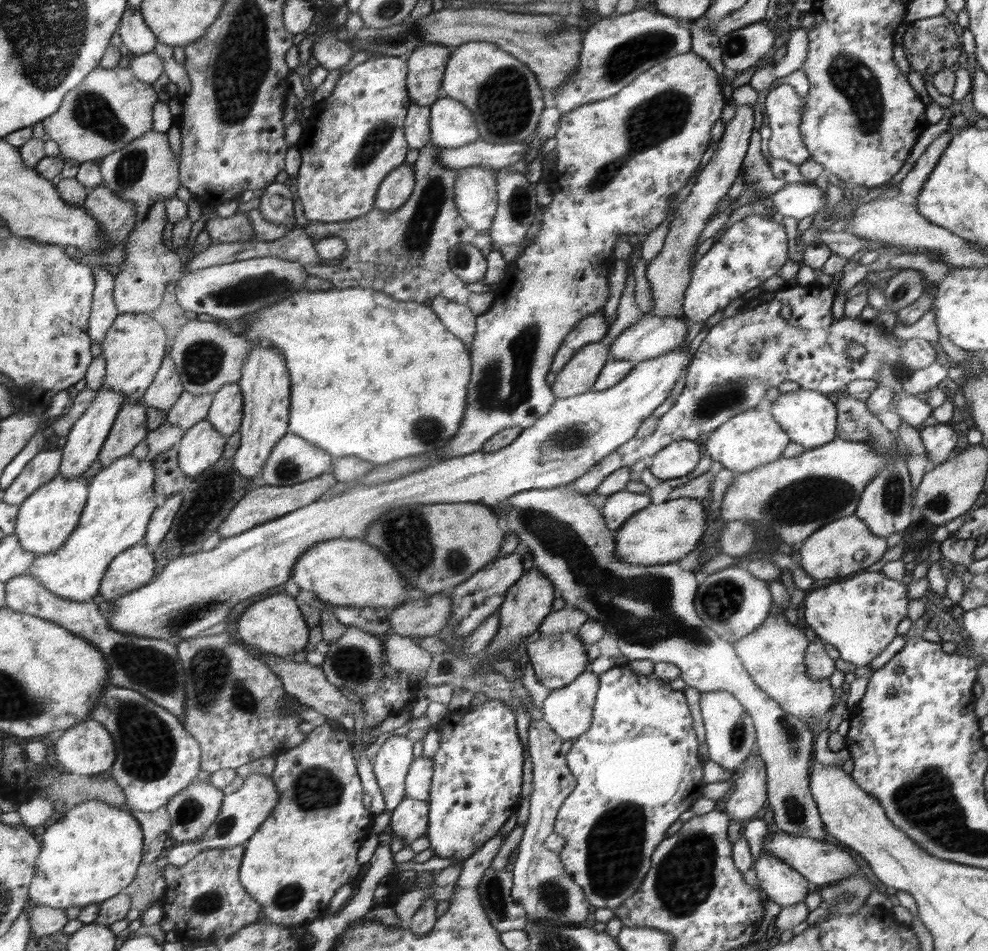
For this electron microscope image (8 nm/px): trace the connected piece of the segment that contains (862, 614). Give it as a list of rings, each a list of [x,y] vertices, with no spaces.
[[[882,571],[879,572],[858,572],[842,581],[830,583],[828,586],[813,589],[810,601],[804,605],[803,624],[810,627],[817,637],[826,643],[833,644],[842,660],[856,664],[858,667],[870,664],[886,646],[898,636],[896,626],[906,618],[908,610],[908,580],[899,581],[888,578]]]

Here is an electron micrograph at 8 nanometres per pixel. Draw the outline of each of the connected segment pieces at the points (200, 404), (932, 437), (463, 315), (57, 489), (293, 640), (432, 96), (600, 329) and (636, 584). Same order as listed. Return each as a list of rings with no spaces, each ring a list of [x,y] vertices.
[[[186,391],[169,410],[168,420],[175,426],[190,430],[202,421],[209,419],[215,398],[215,394],[195,395]]]
[[[948,423],[926,426],[919,434],[922,438],[921,442],[925,448],[927,460],[930,460],[934,466],[946,462],[954,452],[959,439],[954,428]]]
[[[440,295],[434,298],[431,307],[452,334],[458,338],[463,338],[464,342],[471,343],[476,334],[477,315],[465,304],[460,304]]]
[[[59,474],[25,500],[20,506],[16,534],[26,551],[36,553],[38,556],[60,551],[79,528],[90,494],[91,484],[88,484],[86,478],[66,479],[63,474]]]
[[[286,592],[260,599],[246,608],[237,622],[237,631],[241,642],[280,658],[305,650],[310,640],[310,627],[295,598]]]
[[[427,45],[408,55],[408,92],[413,103],[430,107],[442,96],[444,71],[451,52],[445,45]]]
[[[604,308],[577,322],[575,328],[572,329],[572,338],[564,342],[564,350],[560,350],[560,354],[555,354],[556,366],[551,366],[551,371],[561,372],[579,349],[598,341],[602,342],[609,326],[608,319],[604,315]]]
[[[568,485],[546,490],[528,490],[518,493],[505,502],[505,518],[502,524],[519,540],[518,549],[530,558],[533,568],[554,583],[560,604],[569,604],[588,614],[605,628],[605,632],[618,641],[620,652],[629,660],[646,659],[652,662],[671,662],[680,669],[680,678],[698,691],[720,691],[733,694],[751,715],[758,734],[758,753],[767,767],[766,806],[774,812],[778,830],[792,836],[804,836],[826,841],[827,832],[816,801],[809,789],[810,762],[814,750],[814,734],[802,720],[790,714],[776,703],[769,694],[760,690],[751,674],[740,660],[733,643],[720,637],[694,610],[694,594],[698,594],[698,582],[689,570],[682,570],[680,563],[664,566],[636,566],[616,558],[616,538],[608,528],[603,512],[592,505]]]

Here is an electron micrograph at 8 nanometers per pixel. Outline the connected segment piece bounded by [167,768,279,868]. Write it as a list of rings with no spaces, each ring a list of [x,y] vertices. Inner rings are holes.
[[[250,768],[245,777],[244,786],[234,794],[226,794],[224,798],[224,808],[218,816],[218,820],[210,826],[206,834],[198,837],[198,840],[179,843],[168,852],[169,864],[175,867],[185,867],[190,861],[193,861],[199,854],[210,849],[220,848],[228,849],[245,844],[247,840],[261,827],[265,818],[270,816],[270,812],[279,801],[279,794],[276,785],[270,776],[262,772],[254,772]]]

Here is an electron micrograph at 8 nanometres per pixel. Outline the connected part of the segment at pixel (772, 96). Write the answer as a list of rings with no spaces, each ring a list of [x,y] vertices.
[[[775,84],[765,98],[765,112],[769,117],[771,137],[768,152],[774,158],[784,158],[800,166],[811,158],[801,134],[804,100],[788,84]]]

